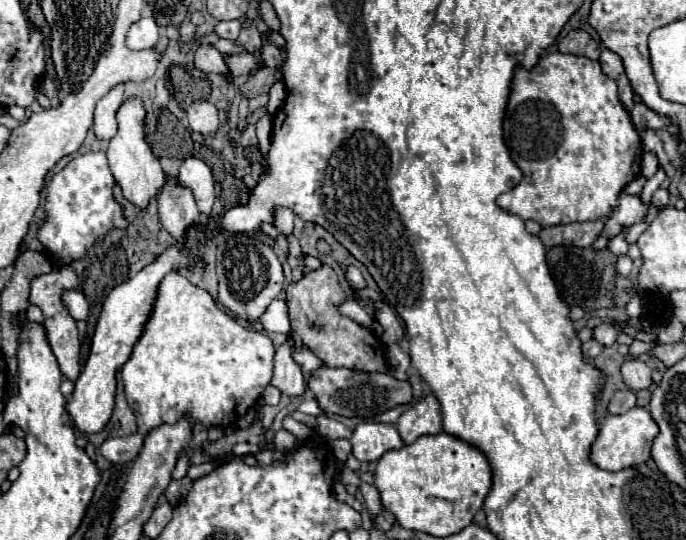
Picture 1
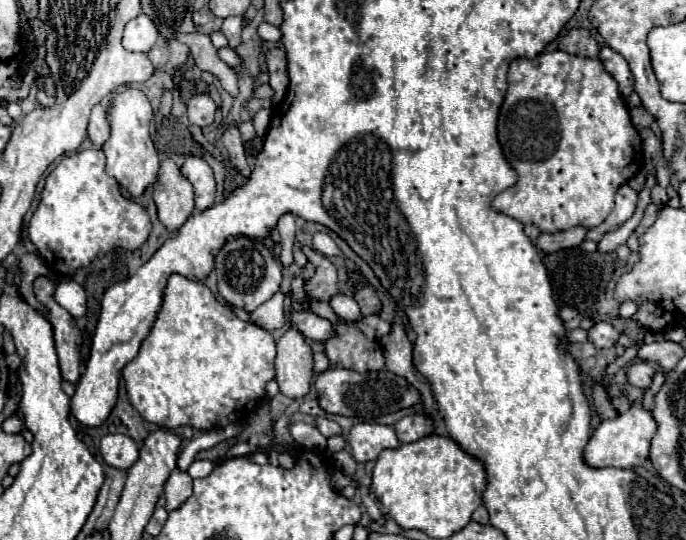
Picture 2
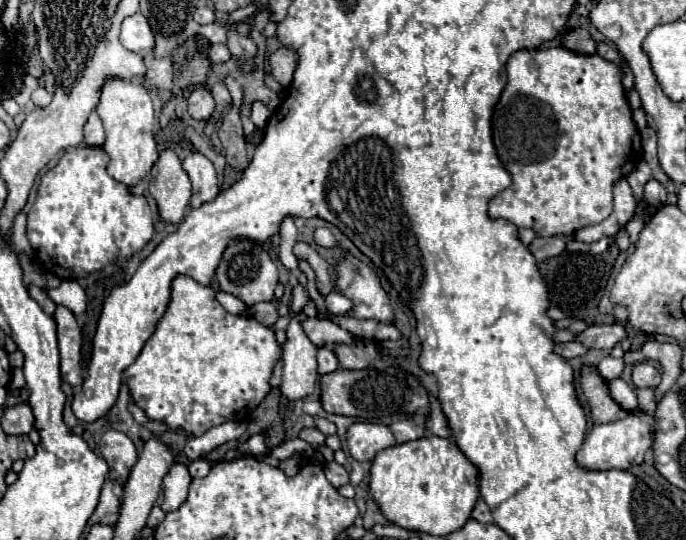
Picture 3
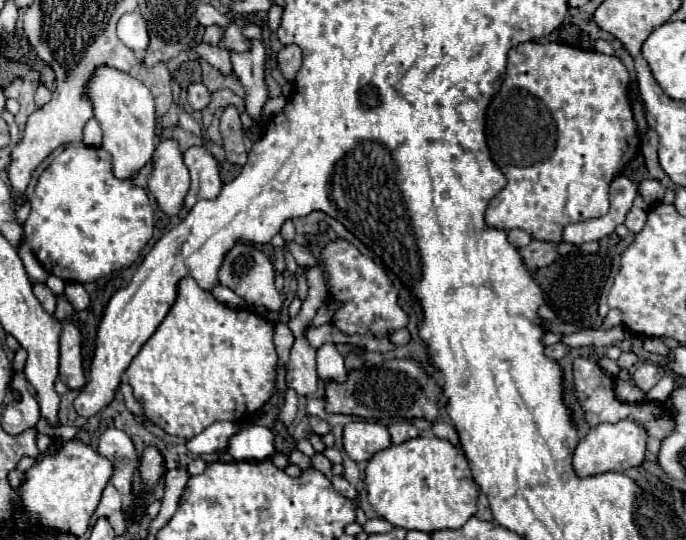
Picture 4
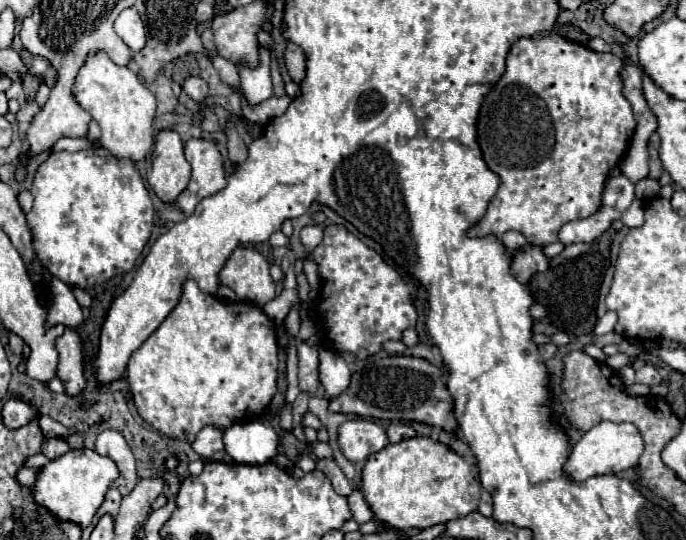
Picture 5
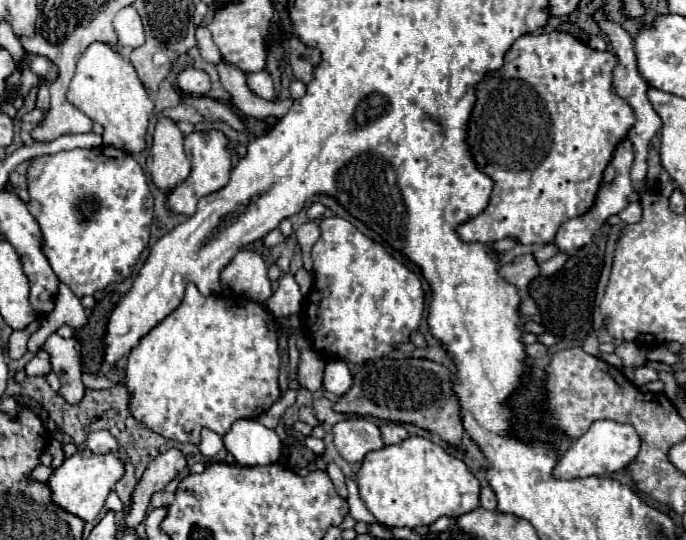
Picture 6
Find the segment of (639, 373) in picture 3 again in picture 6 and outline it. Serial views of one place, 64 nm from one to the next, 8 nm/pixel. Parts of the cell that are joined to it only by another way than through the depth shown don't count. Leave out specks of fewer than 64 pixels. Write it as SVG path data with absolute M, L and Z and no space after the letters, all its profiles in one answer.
M650 366L636 368L636 380L634 380L636 386L644 386L644 384L656 382L656 380L658 380L658 372L654 368L650 368Z

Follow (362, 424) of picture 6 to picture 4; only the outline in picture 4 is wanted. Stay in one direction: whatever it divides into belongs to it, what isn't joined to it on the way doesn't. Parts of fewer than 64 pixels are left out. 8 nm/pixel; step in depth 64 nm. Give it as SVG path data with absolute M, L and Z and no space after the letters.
M350 422L344 426L344 450L354 462L370 460L376 452L392 446L386 426L370 422Z

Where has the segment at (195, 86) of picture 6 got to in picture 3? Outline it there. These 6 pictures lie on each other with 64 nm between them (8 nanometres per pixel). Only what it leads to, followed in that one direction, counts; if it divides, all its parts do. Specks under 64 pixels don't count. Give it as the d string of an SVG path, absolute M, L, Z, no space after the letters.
M198 88L188 98L188 114L194 120L206 122L214 112L214 98L206 88Z

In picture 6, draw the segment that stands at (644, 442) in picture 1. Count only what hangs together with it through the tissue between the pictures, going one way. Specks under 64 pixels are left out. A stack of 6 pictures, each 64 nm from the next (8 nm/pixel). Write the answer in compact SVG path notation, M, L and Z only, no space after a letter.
M598 420L590 426L590 430L580 436L562 456L556 466L554 476L568 480L568 476L610 476L618 470L624 470L628 464L636 460L640 452L640 436L632 424L618 424L614 420Z

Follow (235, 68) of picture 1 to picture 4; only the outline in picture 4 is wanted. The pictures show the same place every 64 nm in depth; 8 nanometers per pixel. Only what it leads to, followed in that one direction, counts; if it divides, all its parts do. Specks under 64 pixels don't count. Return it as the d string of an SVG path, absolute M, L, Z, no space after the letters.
M194 44L192 46L206 62L210 62L214 68L218 68L220 72L224 74L230 74L232 72L232 64L230 64L230 54L226 48L216 48L216 46L210 46L210 44Z

